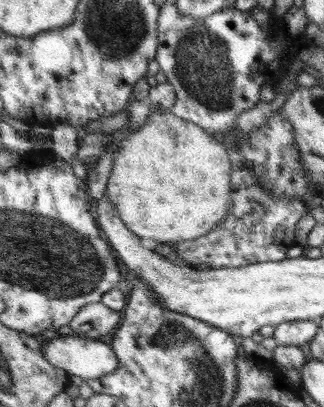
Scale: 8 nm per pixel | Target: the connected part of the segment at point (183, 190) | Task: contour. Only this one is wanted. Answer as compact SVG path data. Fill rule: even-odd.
M170 110L153 111L142 127L119 143L105 195L114 204L116 215L140 239L154 239L168 244L187 242L207 234L229 214L233 165L227 149L215 137L195 123L186 121Z

